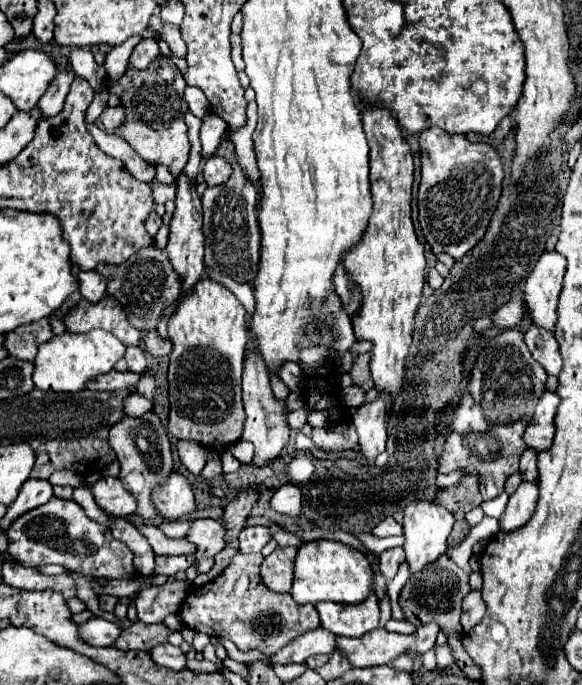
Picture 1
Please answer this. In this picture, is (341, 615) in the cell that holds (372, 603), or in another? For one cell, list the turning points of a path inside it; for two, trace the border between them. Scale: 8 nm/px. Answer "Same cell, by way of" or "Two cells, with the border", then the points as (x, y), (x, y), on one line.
Same cell, by way of (360, 611)

